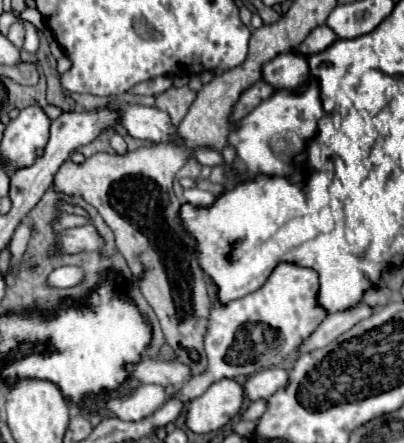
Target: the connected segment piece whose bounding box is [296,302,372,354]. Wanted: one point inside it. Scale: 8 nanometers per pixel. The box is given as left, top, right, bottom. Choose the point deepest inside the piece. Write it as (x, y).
(333, 325)

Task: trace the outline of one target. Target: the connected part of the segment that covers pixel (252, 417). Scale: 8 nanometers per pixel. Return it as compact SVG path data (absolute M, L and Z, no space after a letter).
M256 400L256 402L248 404L248 408L242 412L242 420L256 422L264 414L264 408L266 408L266 400Z

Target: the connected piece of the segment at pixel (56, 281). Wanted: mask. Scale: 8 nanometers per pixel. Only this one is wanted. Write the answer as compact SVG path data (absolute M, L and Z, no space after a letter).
M64 266L64 268L54 270L54 272L48 276L48 282L50 282L52 286L66 288L66 286L74 286L74 284L78 284L80 278L82 278L82 270L80 270L80 268Z

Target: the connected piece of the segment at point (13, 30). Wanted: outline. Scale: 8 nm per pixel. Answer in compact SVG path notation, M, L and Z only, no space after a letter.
M20 22L12 24L12 26L10 26L10 32L6 34L6 38L8 38L16 48L22 48L22 44L24 44L24 28L22 28L22 24L20 24Z

